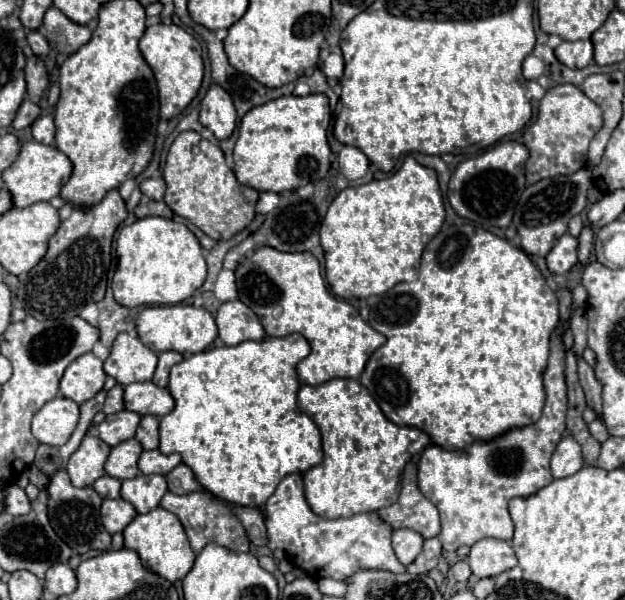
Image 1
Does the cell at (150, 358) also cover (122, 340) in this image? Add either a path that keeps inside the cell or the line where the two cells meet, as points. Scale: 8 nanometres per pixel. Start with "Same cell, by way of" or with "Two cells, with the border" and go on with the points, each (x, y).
Same cell, by way of (131, 360)

